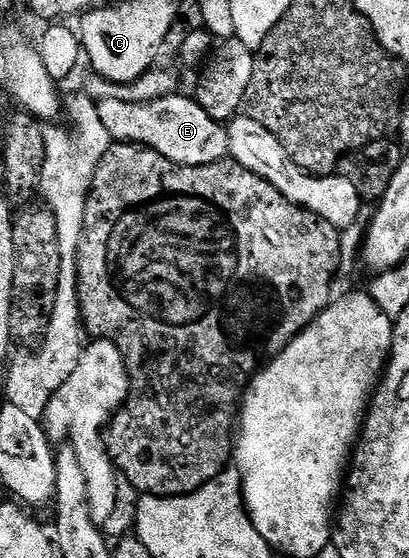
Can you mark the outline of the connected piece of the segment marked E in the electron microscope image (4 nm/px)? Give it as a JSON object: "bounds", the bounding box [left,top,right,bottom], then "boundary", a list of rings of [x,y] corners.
{"bounds":[97,92,230,166],"boundary":[[[182,92],[169,94],[167,98],[157,98],[151,102],[125,102],[103,98],[97,103],[101,120],[108,128],[115,143],[133,142],[136,146],[147,146],[160,156],[172,160],[181,166],[203,166],[213,162],[223,161],[227,157],[230,148],[230,131],[223,123],[212,120],[208,112],[193,97],[185,98]]]}

